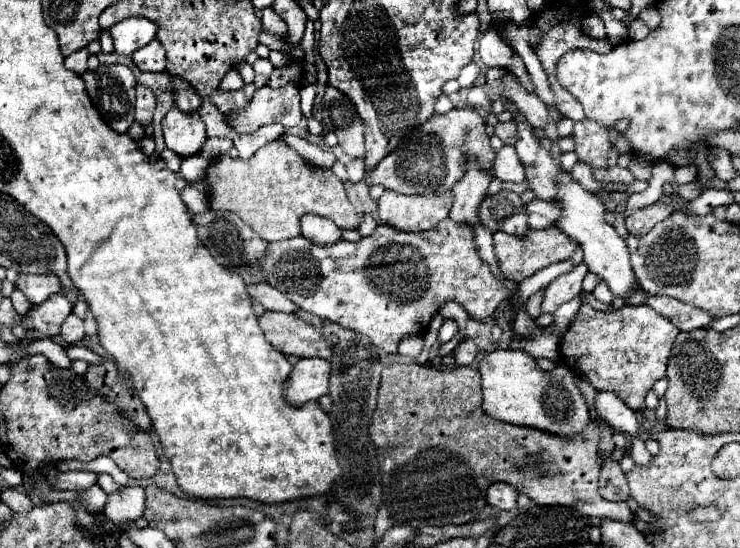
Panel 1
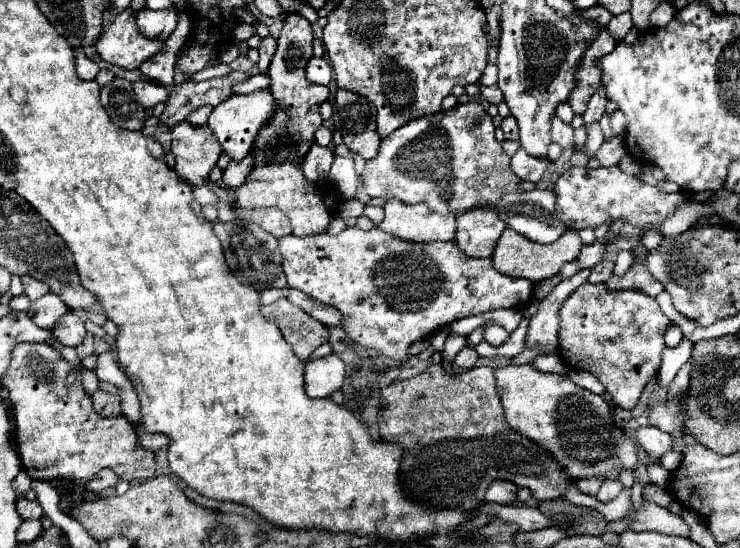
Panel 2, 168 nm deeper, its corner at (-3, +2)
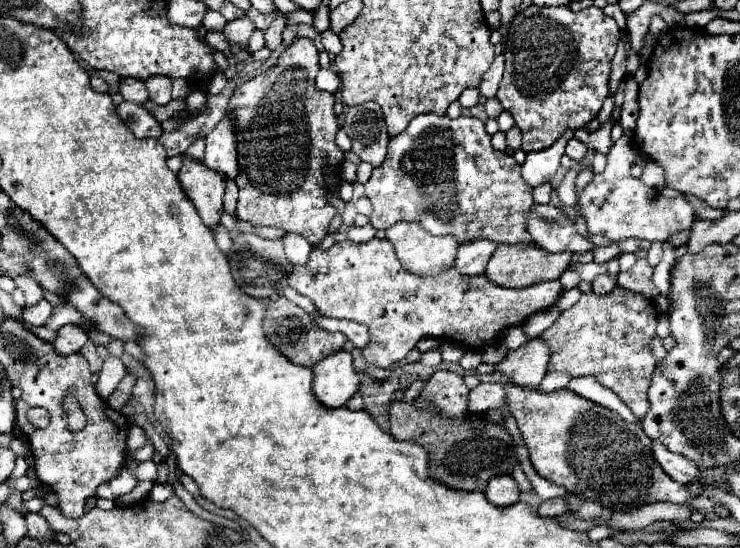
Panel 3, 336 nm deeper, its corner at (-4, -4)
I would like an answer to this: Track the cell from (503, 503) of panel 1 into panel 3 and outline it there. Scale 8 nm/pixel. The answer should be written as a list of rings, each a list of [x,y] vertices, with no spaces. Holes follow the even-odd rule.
[[[493,477],[493,481],[487,485],[485,497],[497,507],[509,507],[519,501],[519,493],[519,485],[513,477]]]

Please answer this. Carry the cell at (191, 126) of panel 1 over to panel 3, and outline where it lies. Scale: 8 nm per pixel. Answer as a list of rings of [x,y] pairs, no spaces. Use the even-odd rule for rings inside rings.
[[[183,155],[183,165],[177,173],[177,179],[191,199],[199,217],[207,227],[215,227],[219,223],[219,215],[223,211],[223,191],[225,191],[225,177],[219,171],[201,165],[187,155]]]

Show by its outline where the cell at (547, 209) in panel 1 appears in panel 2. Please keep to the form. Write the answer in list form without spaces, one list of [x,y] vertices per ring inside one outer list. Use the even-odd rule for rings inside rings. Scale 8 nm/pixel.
[[[618,165],[598,169],[572,167],[564,175],[560,175],[554,191],[560,219],[568,221],[570,227],[576,231],[584,227],[596,229],[604,223],[612,223],[614,219],[624,219],[640,229],[658,227],[680,205],[686,205],[690,201],[684,193],[666,193],[658,187],[650,187],[634,175],[626,175]]]

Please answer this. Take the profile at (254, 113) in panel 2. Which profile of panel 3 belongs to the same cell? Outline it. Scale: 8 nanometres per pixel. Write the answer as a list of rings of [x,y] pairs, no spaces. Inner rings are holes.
[[[225,113],[225,117],[213,127],[213,131],[205,137],[205,159],[203,163],[209,169],[221,171],[225,177],[237,177],[237,131],[233,123],[233,115]]]

